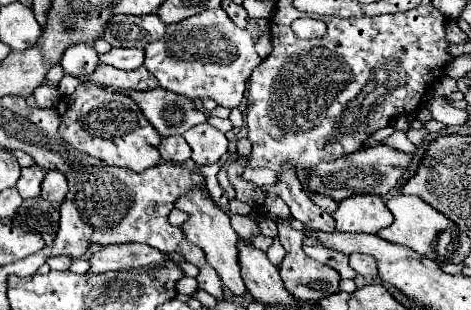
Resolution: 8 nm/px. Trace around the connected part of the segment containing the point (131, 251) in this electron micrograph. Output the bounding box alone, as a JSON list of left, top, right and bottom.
[87,244,167,274]

